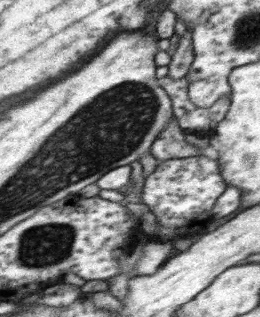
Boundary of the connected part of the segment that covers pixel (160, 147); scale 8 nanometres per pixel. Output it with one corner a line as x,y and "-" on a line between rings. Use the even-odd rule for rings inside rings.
170,119
166,129
157,135
150,154
152,154
158,162
197,155
198,149
192,147
190,143
184,140
184,132
185,131
178,127
175,119

